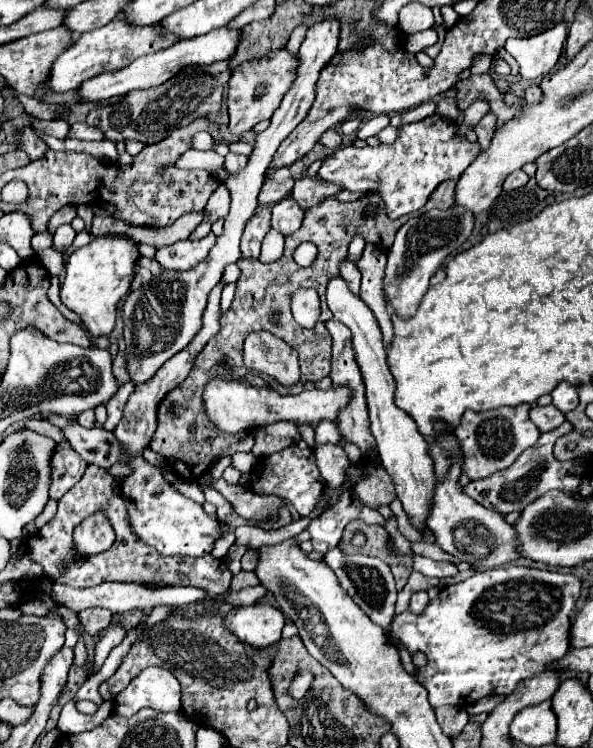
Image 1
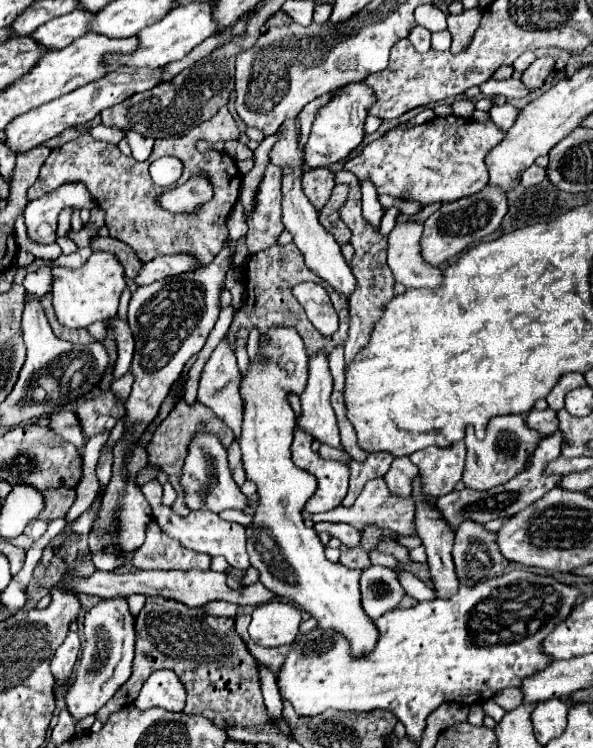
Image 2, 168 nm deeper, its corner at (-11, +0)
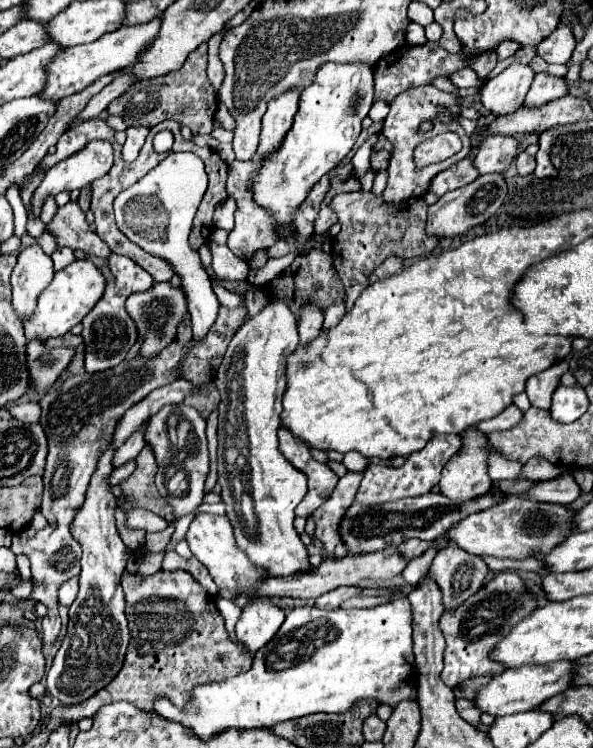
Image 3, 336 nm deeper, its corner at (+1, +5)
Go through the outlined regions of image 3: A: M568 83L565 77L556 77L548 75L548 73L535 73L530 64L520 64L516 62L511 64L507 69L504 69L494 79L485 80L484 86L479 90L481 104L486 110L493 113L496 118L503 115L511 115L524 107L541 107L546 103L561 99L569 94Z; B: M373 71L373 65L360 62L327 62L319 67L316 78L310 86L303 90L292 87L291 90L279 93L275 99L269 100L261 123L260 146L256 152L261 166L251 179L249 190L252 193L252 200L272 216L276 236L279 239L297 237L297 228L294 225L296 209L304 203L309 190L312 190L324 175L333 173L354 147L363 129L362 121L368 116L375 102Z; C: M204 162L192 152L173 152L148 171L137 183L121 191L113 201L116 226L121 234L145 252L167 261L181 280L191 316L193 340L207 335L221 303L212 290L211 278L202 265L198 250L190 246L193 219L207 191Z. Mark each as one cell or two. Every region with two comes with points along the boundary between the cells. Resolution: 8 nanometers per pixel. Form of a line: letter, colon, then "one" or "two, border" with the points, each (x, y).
A: two, border (535, 73), (524, 96), (523, 105)
B: two, border (301, 90), (291, 127), (283, 136), (275, 153), (260, 159)
C: one

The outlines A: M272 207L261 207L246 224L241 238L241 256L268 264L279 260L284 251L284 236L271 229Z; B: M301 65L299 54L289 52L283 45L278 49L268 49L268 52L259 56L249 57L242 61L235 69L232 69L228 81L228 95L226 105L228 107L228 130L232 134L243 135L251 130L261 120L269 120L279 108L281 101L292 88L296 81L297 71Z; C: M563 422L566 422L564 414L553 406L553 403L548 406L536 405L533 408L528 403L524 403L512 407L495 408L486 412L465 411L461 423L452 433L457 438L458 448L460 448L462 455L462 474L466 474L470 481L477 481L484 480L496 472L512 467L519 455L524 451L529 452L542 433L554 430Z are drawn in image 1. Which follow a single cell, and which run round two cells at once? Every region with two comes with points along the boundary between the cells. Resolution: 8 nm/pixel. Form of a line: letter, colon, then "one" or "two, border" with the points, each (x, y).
A: two, border (272, 229), (262, 238), (258, 258)
B: one
C: two, border (531, 408), (528, 411), (528, 417), (542, 432)

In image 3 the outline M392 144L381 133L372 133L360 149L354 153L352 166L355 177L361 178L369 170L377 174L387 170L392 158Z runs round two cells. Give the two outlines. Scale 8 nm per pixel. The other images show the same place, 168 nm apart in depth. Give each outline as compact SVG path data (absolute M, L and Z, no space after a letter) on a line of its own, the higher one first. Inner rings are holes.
M372 133L360 149L354 153L352 158L352 166L355 177L361 178L368 173L371 168L371 151L377 143L379 133Z
M381 133L377 139L376 145L374 145L371 151L371 170L377 174L378 171L387 170L387 167L392 158L392 144L385 139Z

